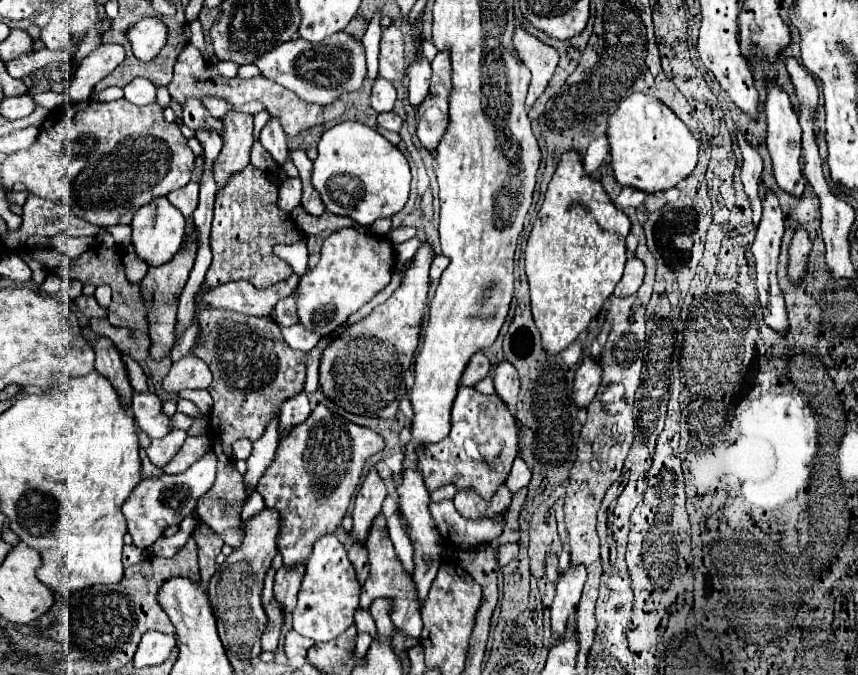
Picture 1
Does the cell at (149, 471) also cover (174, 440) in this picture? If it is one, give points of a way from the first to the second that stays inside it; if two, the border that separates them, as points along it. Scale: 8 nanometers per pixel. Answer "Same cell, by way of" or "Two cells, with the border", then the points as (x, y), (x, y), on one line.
Two cells, with the border (146, 449), (147, 455), (151, 460), (151, 463), (153, 463), (153, 465), (155, 465), (156, 468), (162, 468)

